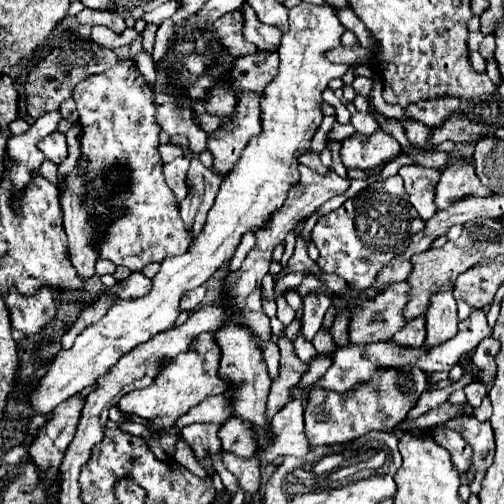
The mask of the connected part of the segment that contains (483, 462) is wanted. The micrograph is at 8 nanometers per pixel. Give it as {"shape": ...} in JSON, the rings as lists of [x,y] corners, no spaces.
{"shape":[[[456,417],[446,421],[444,427],[458,431],[474,451],[472,459],[472,473],[484,471],[494,461],[494,433],[490,423],[480,423],[476,417]]]}

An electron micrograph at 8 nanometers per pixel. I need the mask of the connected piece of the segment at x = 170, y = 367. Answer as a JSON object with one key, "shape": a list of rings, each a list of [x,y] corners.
{"shape":[[[202,333],[186,353],[180,353],[180,357],[164,365],[164,369],[156,375],[152,385],[148,385],[146,389],[136,389],[120,399],[118,403],[120,411],[138,415],[150,423],[148,429],[156,433],[156,437],[148,441],[148,447],[156,457],[160,457],[160,461],[172,463],[176,453],[176,443],[182,437],[180,433],[168,435],[168,429],[172,429],[172,425],[176,425],[176,421],[182,415],[186,415],[190,407],[198,405],[210,395],[220,395],[228,391],[228,385],[220,381],[218,367],[220,367],[220,347],[216,345],[216,337],[214,333]]]}

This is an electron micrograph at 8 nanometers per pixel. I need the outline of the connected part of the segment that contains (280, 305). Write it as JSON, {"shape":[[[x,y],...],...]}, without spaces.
{"shape":[[[285,294],[278,297],[276,300],[277,313],[276,317],[283,323],[284,329],[292,322],[295,318],[296,312],[288,305]]]}

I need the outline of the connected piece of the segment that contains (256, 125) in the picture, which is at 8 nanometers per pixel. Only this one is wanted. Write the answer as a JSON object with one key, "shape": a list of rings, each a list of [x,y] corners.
{"shape":[[[242,93],[238,99],[236,125],[228,125],[228,129],[218,129],[208,137],[206,149],[212,153],[212,171],[220,177],[232,171],[232,165],[240,159],[248,141],[262,131],[260,123],[260,101],[262,95]]]}

